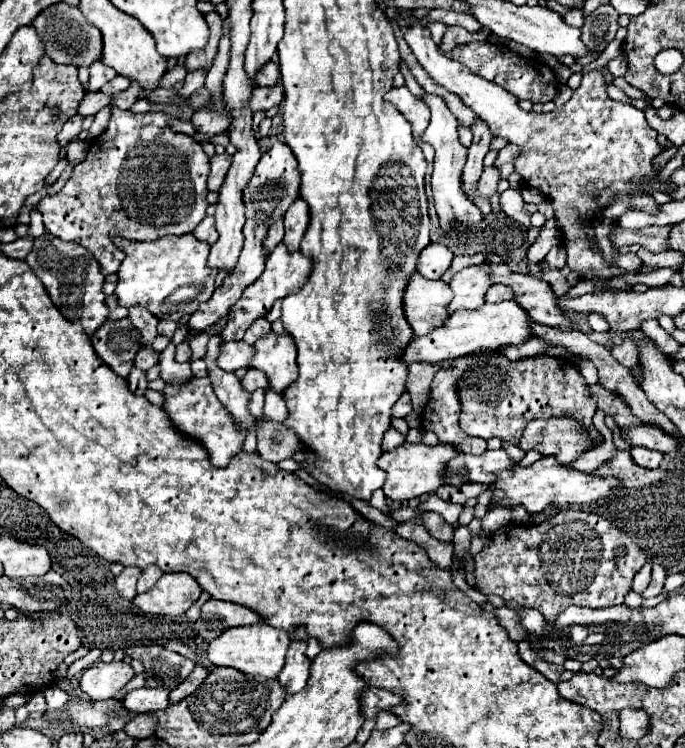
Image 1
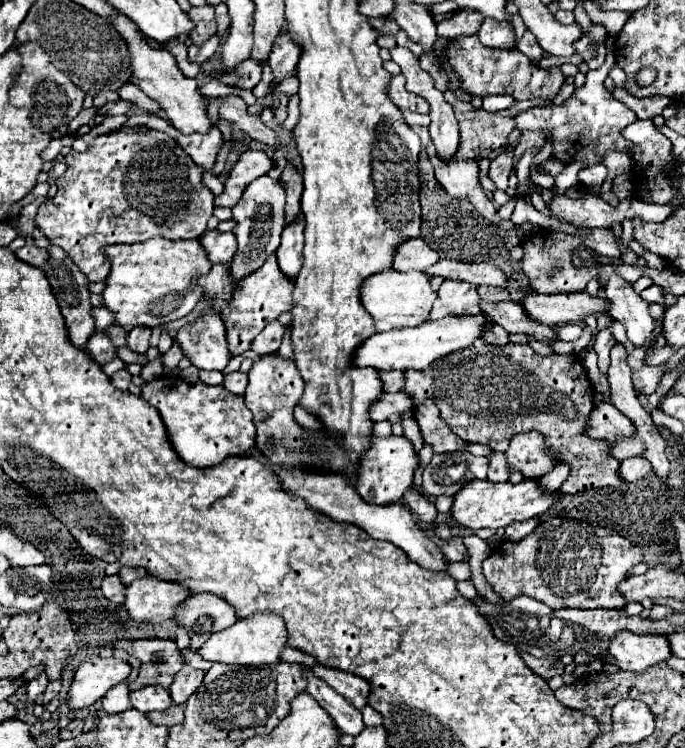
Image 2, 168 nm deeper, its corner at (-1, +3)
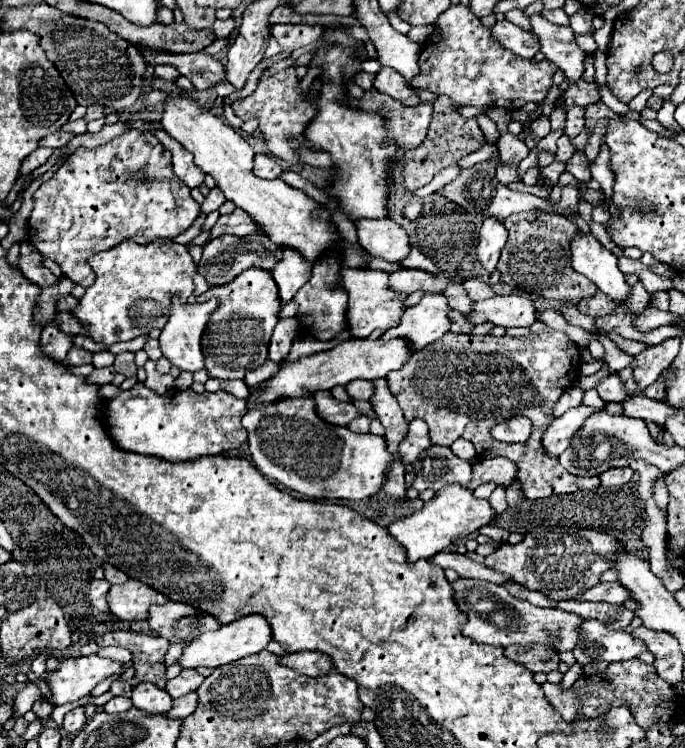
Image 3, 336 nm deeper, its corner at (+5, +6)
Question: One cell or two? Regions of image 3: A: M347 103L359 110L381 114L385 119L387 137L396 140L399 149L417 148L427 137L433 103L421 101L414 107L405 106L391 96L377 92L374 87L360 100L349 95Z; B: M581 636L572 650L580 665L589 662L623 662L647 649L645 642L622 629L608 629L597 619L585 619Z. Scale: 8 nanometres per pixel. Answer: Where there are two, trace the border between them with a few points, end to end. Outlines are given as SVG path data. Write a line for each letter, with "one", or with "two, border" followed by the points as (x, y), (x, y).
A: one
B: one

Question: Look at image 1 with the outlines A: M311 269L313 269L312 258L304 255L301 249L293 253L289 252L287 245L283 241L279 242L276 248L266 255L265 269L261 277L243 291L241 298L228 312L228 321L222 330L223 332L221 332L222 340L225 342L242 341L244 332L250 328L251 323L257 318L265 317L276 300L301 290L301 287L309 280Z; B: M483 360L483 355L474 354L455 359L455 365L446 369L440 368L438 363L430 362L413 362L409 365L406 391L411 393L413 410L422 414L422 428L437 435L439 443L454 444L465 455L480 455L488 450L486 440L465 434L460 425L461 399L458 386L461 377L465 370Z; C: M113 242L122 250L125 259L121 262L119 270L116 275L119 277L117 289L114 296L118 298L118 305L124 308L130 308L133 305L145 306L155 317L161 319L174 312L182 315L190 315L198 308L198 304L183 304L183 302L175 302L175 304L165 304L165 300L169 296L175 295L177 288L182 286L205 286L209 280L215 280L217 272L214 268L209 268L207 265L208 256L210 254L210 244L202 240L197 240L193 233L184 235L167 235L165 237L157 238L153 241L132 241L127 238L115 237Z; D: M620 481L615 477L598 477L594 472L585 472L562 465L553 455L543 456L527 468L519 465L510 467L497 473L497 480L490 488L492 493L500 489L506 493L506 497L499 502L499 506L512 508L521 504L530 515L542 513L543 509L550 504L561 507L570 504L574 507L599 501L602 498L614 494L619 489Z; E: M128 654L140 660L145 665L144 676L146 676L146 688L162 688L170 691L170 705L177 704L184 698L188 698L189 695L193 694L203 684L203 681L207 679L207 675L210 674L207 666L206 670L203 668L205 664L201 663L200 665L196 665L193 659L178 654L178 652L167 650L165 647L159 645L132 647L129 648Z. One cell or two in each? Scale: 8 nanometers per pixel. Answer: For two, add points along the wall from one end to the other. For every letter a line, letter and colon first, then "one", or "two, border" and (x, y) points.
A: one
B: two, border (440, 368), (432, 378), (428, 398), (423, 406), (422, 413)
C: one
D: one
E: two, border (196, 665), (184, 679), (170, 691)

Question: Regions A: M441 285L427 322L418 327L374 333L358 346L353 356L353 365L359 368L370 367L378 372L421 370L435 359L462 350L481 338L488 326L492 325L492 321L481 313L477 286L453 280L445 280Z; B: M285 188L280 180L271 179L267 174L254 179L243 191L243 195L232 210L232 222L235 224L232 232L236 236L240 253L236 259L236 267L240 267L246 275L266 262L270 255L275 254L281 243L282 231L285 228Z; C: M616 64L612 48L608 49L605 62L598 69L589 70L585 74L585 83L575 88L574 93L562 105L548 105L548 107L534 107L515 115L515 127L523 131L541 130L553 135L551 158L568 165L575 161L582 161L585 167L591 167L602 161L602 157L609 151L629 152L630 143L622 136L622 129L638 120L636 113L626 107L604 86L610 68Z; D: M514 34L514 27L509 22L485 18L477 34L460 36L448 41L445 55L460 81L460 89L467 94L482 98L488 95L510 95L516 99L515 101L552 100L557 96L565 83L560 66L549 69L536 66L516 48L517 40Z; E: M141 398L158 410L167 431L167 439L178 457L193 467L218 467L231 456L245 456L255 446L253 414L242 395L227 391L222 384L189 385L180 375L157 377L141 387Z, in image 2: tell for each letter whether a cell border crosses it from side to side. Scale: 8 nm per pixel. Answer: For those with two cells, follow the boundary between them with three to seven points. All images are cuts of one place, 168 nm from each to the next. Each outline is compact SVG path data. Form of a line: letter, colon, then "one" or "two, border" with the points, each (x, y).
A: two, border (480, 312), (469, 315), (447, 315), (438, 320), (431, 319), (427, 321)
B: one
C: one
D: two, border (477, 34), (477, 38), (487, 46), (504, 49), (515, 48)
E: one

